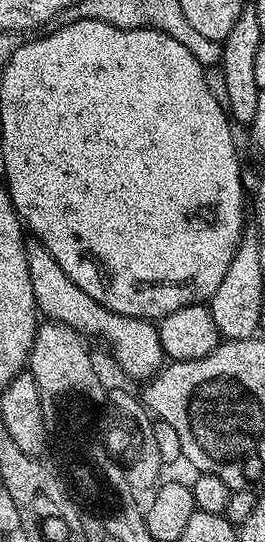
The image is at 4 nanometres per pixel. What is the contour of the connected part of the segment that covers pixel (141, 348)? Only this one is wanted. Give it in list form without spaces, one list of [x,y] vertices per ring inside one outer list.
[[[36,237],[26,238],[25,256],[27,257],[27,273],[31,273],[31,293],[35,293],[35,305],[38,312],[46,320],[54,323],[66,323],[83,337],[98,335],[109,346],[115,362],[121,366],[125,375],[133,379],[148,381],[161,370],[166,362],[165,350],[159,341],[157,323],[147,319],[132,319],[126,315],[115,313],[79,289],[63,269],[59,269],[59,261],[47,253],[47,249]]]

